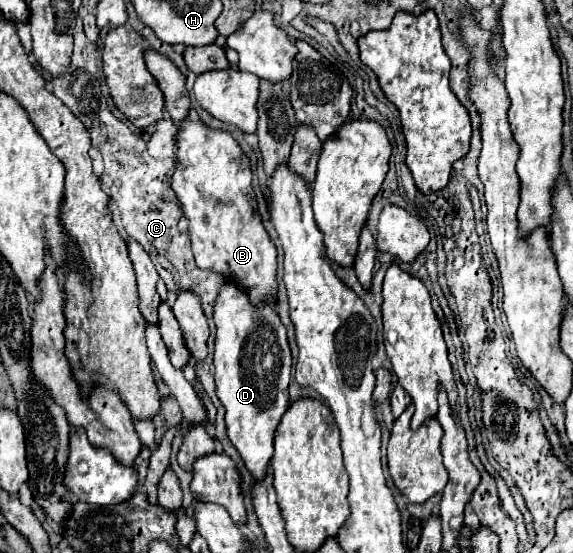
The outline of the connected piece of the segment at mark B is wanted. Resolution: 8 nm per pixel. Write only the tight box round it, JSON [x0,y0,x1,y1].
[144,49,276,303]

